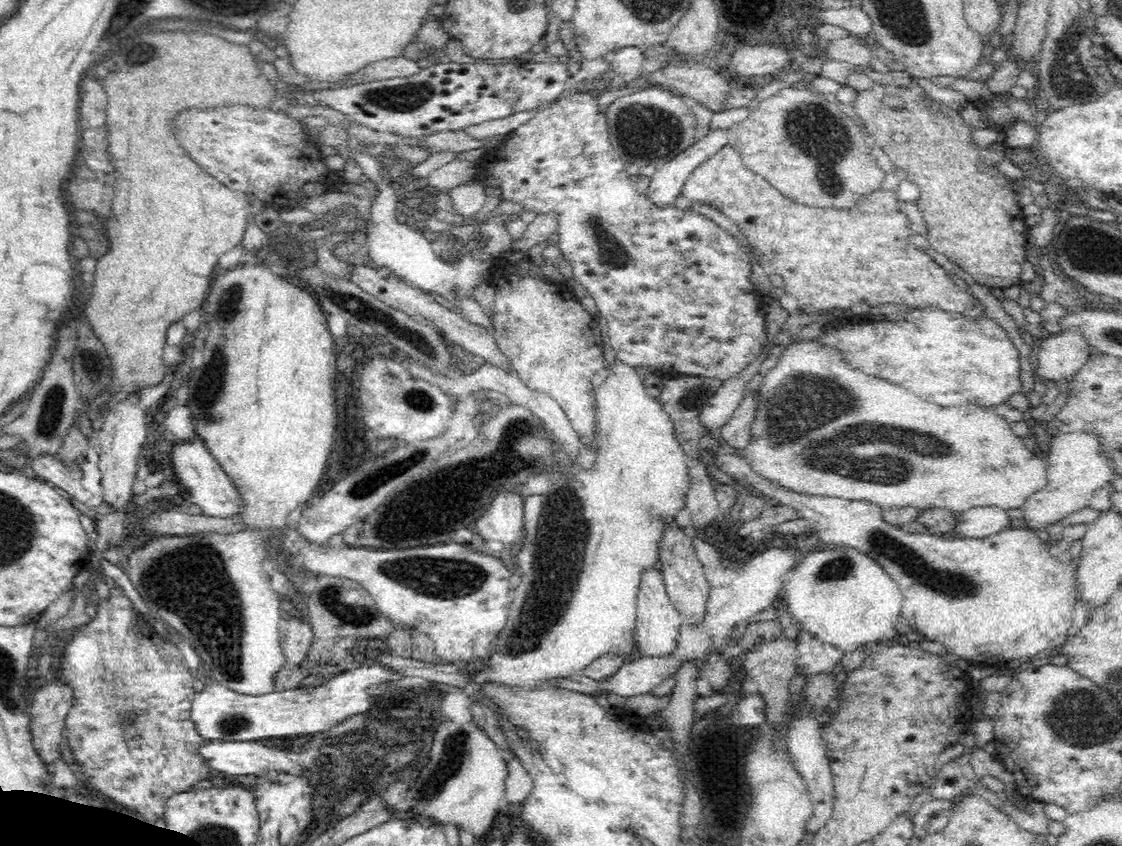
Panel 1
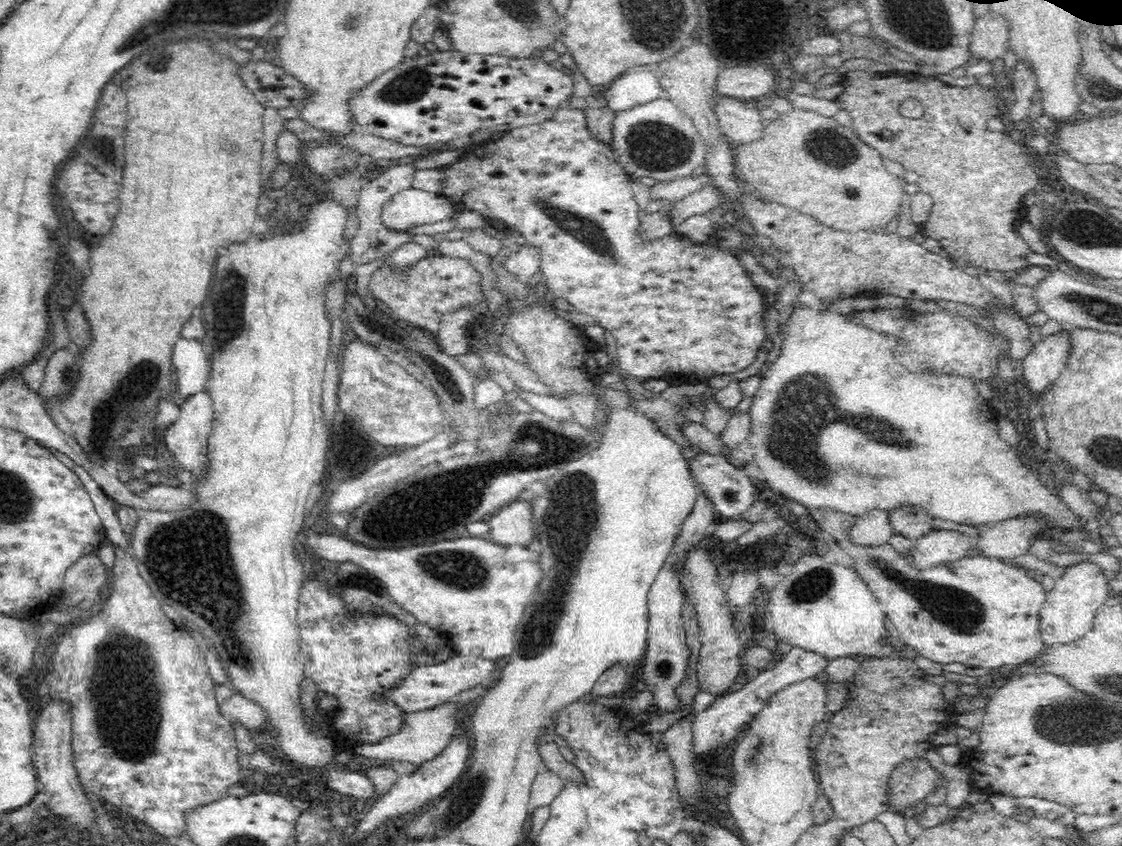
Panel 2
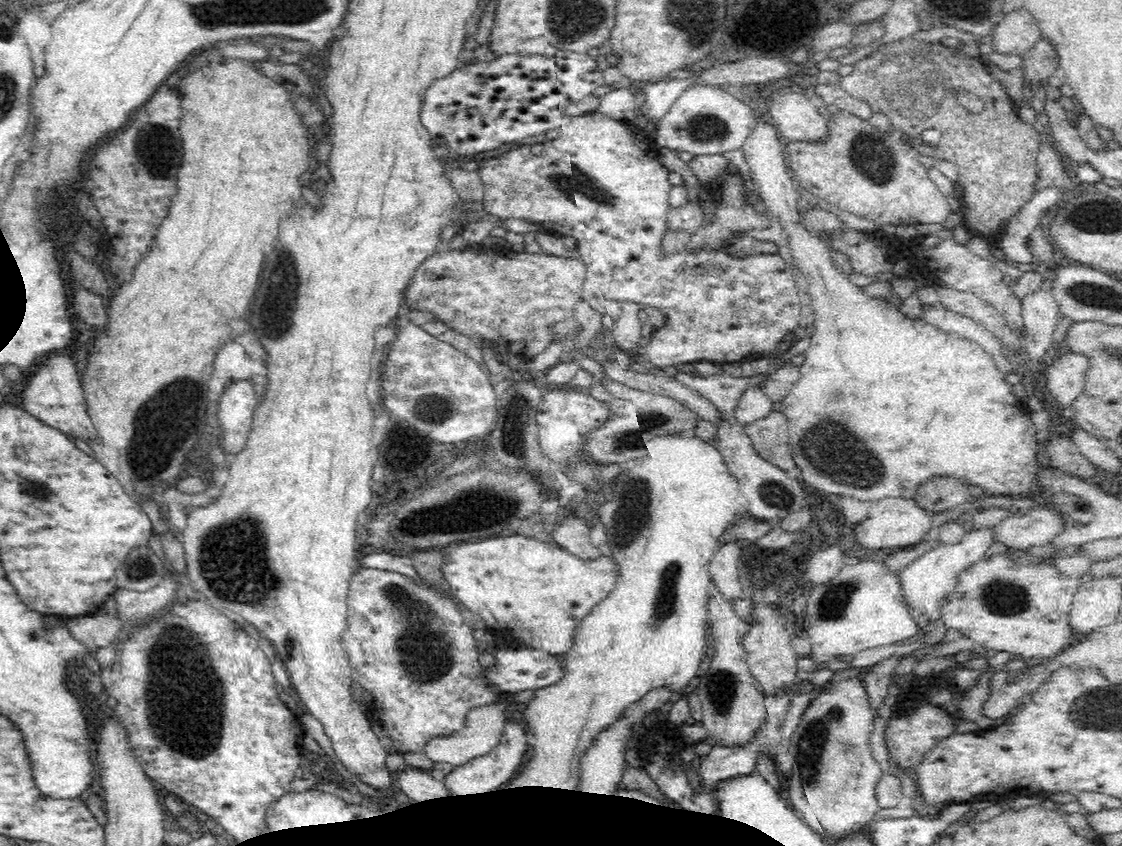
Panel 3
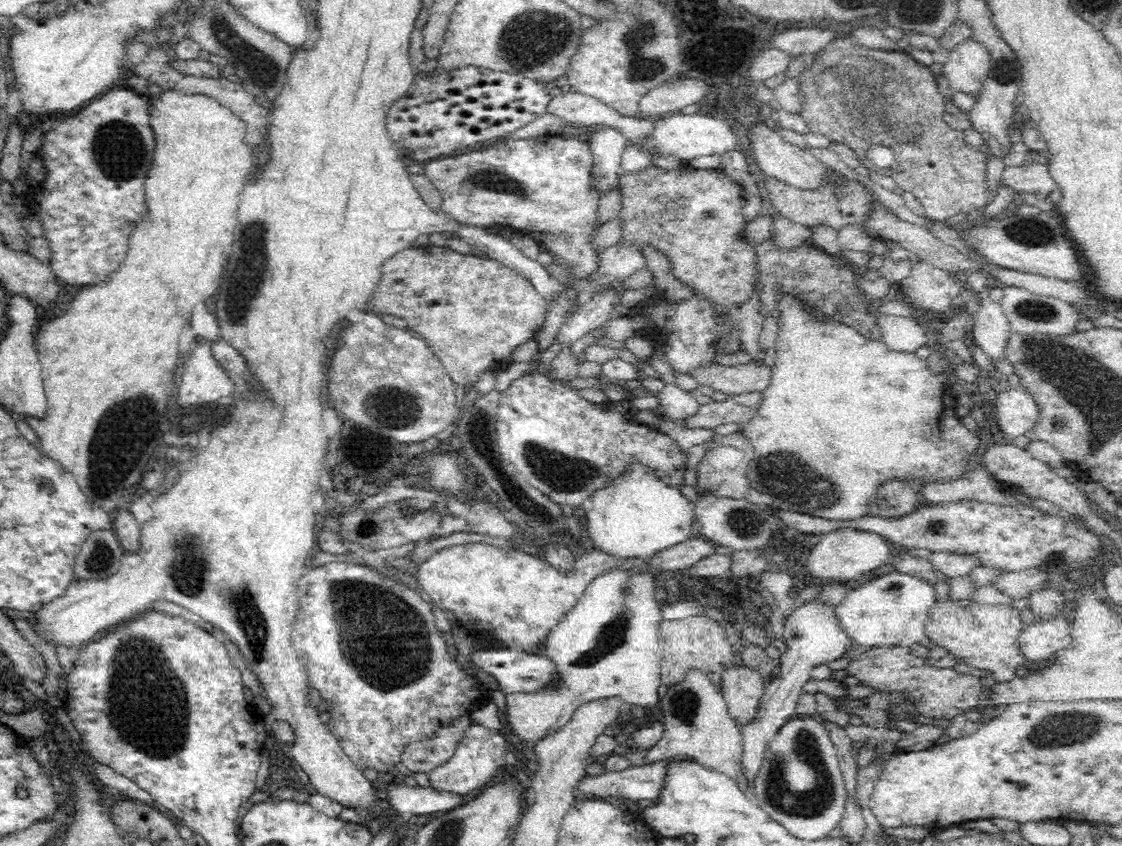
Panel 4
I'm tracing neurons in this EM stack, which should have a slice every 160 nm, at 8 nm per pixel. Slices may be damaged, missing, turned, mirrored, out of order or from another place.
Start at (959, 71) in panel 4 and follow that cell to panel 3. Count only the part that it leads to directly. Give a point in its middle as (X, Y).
(1018, 32)

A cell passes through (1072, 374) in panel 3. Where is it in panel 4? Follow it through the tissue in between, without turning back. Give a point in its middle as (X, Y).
(1017, 411)

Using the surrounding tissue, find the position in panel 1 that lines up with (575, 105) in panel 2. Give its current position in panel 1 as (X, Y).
(578, 103)

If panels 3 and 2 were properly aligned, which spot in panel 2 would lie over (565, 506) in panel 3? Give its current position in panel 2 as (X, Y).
(518, 507)

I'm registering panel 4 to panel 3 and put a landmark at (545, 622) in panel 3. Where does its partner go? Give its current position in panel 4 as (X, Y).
(499, 623)

